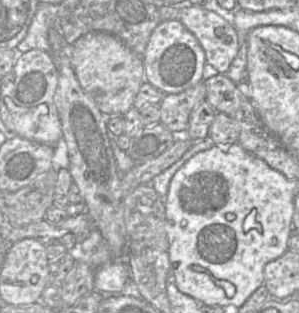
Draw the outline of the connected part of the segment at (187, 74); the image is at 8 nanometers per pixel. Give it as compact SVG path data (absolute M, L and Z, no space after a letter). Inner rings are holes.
M162 20L150 34L142 55L145 81L164 94L182 92L203 80L205 52L196 37L179 20Z

